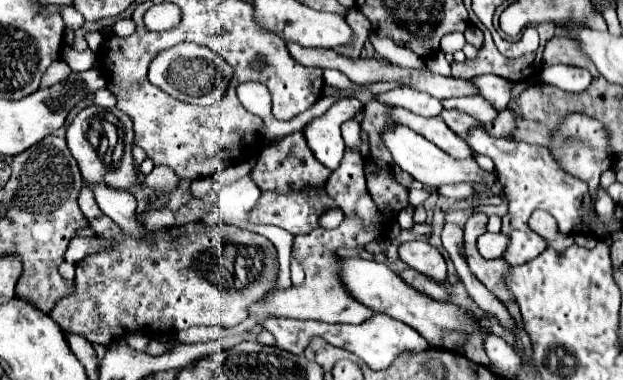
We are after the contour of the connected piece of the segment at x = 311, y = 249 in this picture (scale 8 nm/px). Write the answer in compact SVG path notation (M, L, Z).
M348 218L342 220L342 224L336 230L322 230L316 228L306 236L294 236L292 252L300 262L306 262L306 280L300 286L290 286L286 290L272 290L266 294L264 300L254 302L248 308L248 318L252 320L264 320L264 318L294 318L294 320L320 320L320 322L348 322L348 324L360 324L372 316L372 312L360 302L356 302L344 286L340 286L338 270L340 270L340 258L336 256L336 248L340 246L358 246L368 244L376 240L376 234L368 234L366 230L360 230L356 222L348 222Z

